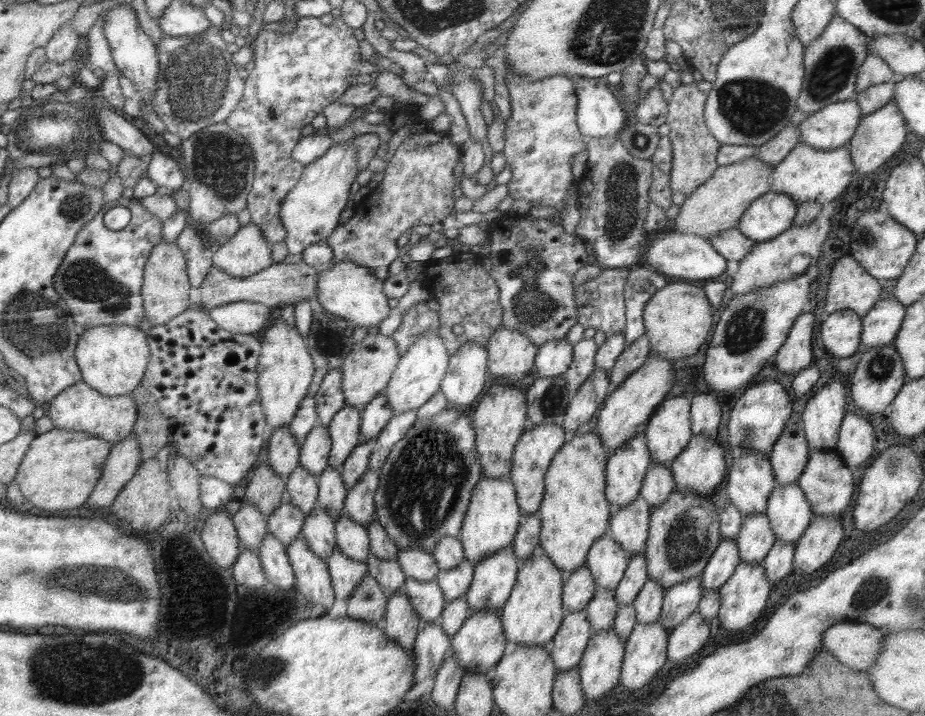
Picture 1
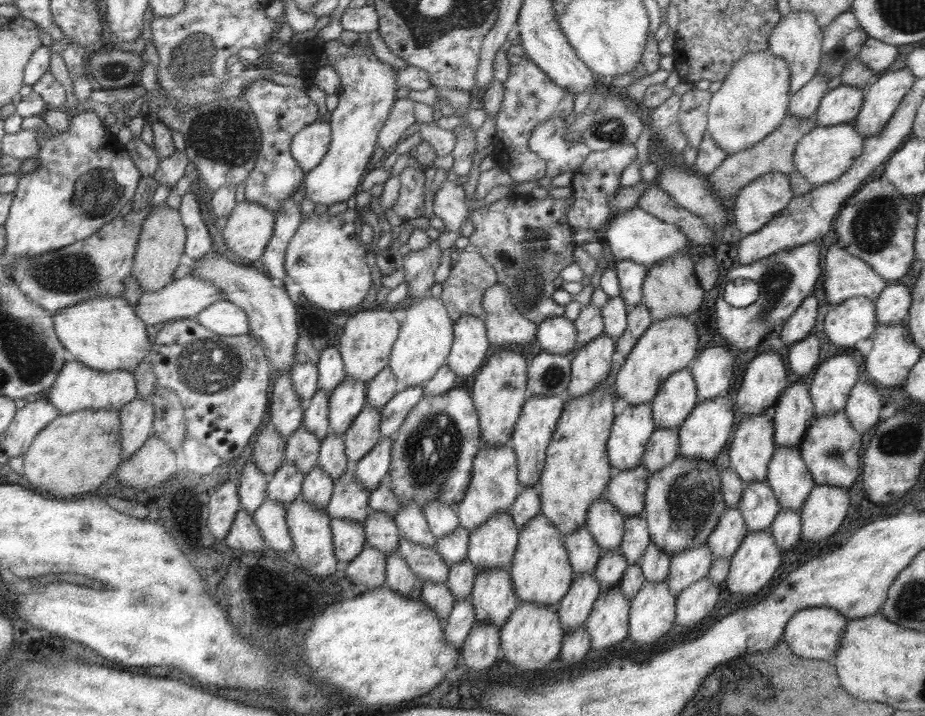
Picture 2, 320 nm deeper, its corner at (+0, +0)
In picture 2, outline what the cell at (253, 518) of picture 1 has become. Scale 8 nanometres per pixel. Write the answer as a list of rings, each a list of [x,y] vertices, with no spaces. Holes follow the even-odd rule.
[[[252,458],[245,461],[240,479],[238,480],[237,495],[241,510],[253,514],[263,503],[266,496],[266,485],[269,477],[257,468]]]

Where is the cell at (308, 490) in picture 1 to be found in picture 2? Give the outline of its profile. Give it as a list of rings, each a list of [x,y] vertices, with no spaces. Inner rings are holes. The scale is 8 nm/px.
[[[301,426],[284,439],[284,458],[305,474],[316,465],[319,447],[320,440]]]

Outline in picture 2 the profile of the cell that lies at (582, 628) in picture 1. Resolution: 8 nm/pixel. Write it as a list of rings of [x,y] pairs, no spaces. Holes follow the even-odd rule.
[[[592,572],[573,577],[567,592],[556,607],[564,632],[584,624],[600,591],[599,581]]]

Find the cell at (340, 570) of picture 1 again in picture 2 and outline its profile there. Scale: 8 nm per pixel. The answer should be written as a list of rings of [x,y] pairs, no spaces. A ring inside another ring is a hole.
[[[330,518],[329,528],[337,562],[349,563],[366,543],[361,522]]]

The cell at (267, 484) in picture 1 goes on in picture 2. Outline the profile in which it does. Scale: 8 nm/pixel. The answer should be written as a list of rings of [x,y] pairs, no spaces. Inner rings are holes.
[[[268,425],[259,431],[253,442],[252,461],[268,477],[285,460],[284,439],[273,426]]]

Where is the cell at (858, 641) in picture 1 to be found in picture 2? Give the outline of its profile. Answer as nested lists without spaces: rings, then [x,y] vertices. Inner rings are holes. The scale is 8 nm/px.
[[[809,607],[795,611],[787,620],[787,626],[783,628],[782,641],[787,644],[789,650],[799,658],[829,660],[834,655],[839,644],[841,634],[847,626],[847,618],[839,614],[835,609],[827,607]]]

